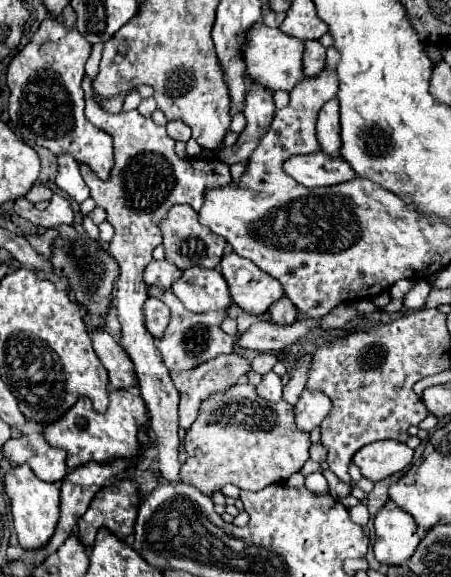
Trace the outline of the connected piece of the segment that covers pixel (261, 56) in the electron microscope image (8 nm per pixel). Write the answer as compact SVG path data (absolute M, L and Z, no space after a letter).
M254 23L250 31L246 31L244 39L244 53L242 59L246 63L246 77L252 83L258 83L266 87L268 91L292 91L302 79L302 53L304 53L304 43L284 35L280 29L270 29L264 23Z

